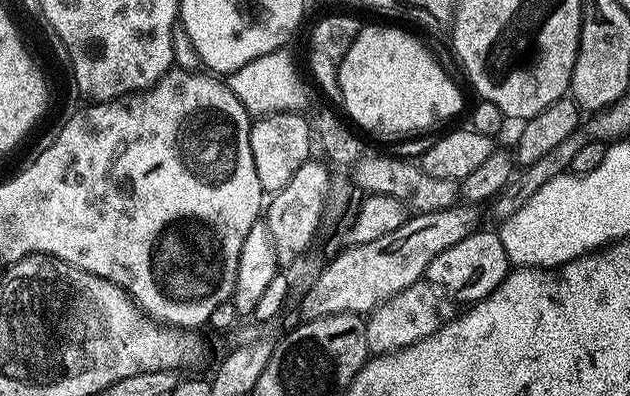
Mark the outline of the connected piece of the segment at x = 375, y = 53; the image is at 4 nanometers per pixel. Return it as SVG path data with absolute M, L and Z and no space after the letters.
M395 24L368 25L360 30L358 39L346 51L338 71L340 84L339 100L344 101L347 120L357 130L381 133L384 137L396 137L399 133L416 133L428 129L435 121L448 121L464 105L464 97L452 77L440 66L440 61L415 37L404 29L395 29Z

